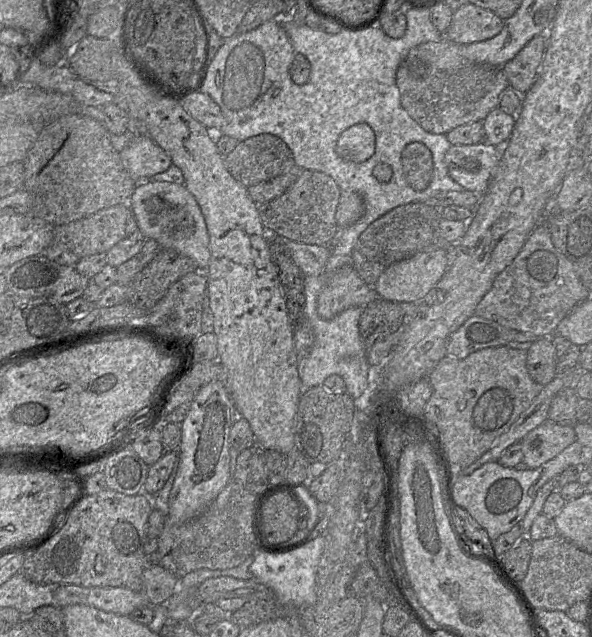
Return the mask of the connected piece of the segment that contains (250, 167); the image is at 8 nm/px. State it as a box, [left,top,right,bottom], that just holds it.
[224,133,296,188]

